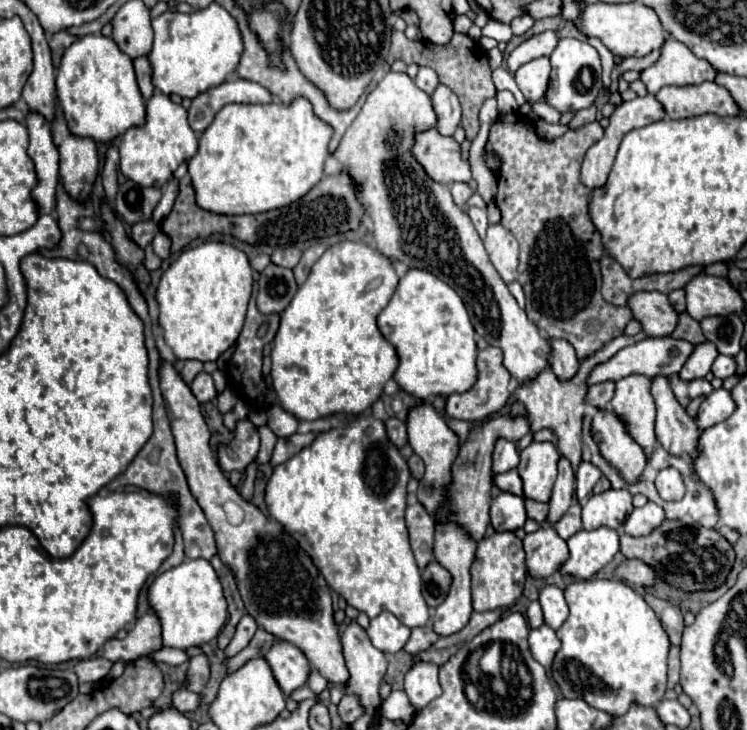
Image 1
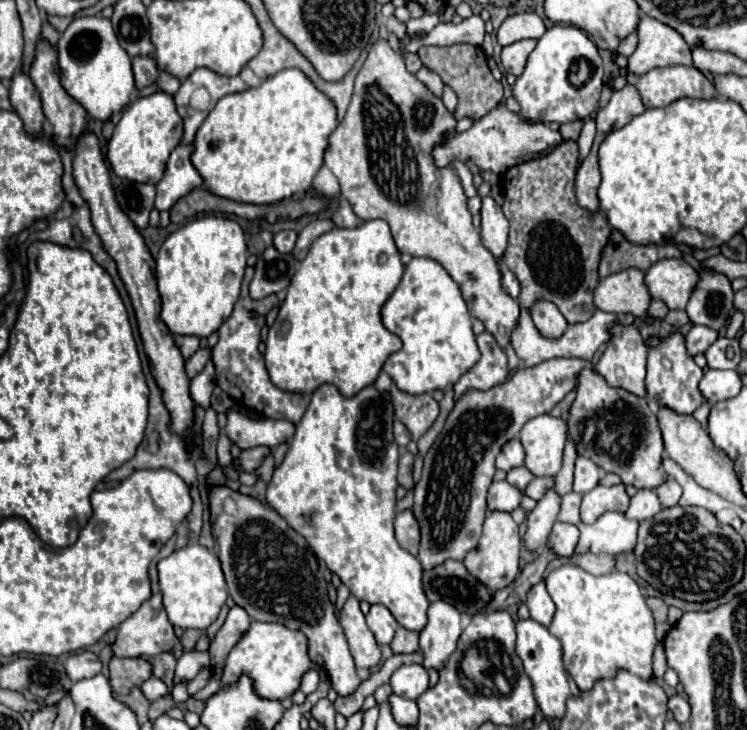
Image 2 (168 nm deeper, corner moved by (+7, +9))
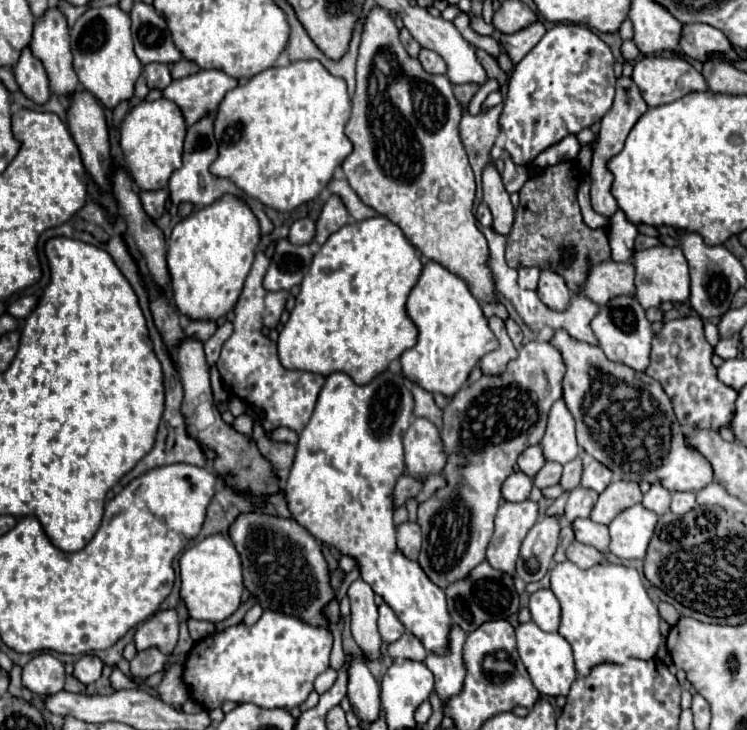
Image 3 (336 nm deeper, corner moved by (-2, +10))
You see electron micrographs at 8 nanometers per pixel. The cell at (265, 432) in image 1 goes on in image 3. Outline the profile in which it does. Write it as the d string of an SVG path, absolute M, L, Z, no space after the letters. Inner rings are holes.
M244 413L240 417L237 417L233 423L233 427L239 433L242 433L248 437L252 436L254 420L250 419L250 415Z

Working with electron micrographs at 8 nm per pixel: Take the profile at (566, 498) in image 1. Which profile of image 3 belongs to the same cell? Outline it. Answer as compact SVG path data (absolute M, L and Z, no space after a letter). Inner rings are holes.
M546 515L536 525L528 531L522 549L520 549L520 559L530 561L536 559L540 563L540 569L530 575L530 581L542 579L548 567L552 565L552 555L556 553L558 545L558 535L560 535L560 517L558 515Z

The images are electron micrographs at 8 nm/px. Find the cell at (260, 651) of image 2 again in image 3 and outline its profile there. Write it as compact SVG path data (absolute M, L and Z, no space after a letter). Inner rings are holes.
M264 611L250 627L240 623L194 643L184 665L184 683L190 697L204 709L220 707L224 701L292 709L306 701L314 689L314 679L328 669L330 649L330 629L306 625L284 613Z

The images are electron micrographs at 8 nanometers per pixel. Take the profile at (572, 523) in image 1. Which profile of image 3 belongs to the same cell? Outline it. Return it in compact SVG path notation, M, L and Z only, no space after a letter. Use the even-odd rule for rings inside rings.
M576 487L574 491L570 491L566 511L564 511L564 519L568 523L572 523L578 517L590 517L590 511L592 511L596 499L598 499L598 493L594 493L592 489Z

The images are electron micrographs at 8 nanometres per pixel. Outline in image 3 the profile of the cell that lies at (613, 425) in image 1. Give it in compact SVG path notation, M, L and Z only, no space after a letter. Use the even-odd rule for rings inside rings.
M556 331L550 343L556 349L560 349L566 363L564 403L568 405L572 417L576 419L578 445L596 461L606 465L616 479L634 481L634 483L660 481L660 485L666 487L668 491L698 491L712 481L714 475L710 463L696 449L684 445L684 429L678 425L670 399L666 397L658 381L654 381L646 373L634 373L632 369L626 369L626 365L608 361L600 347L574 341L568 337L566 331Z

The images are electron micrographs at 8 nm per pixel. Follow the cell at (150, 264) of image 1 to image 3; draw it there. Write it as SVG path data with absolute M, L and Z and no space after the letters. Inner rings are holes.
M162 189L160 191L140 191L138 197L140 197L140 203L142 203L146 215L154 221L160 219L160 215L164 213L164 203L166 203L168 193Z

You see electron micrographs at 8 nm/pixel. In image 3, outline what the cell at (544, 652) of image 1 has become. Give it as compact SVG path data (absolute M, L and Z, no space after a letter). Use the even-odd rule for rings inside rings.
M522 623L516 629L516 639L518 639L518 653L522 663L526 665L530 679L534 687L546 695L546 697L558 697L558 695L568 695L572 683L576 681L576 667L574 667L574 657L570 643L560 635L560 633L546 633L542 631L536 623Z

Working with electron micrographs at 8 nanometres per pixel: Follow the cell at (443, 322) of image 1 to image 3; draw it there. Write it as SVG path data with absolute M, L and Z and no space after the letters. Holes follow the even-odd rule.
M434 261L424 265L412 287L406 301L406 313L418 329L418 343L402 353L402 373L430 393L452 397L466 383L476 363L498 347L498 341L482 315L480 303L472 297L468 285Z

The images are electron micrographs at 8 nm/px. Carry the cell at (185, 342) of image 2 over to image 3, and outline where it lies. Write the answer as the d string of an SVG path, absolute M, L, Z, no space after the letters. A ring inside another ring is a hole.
M190 321L184 329L186 337L188 339L194 339L194 341L200 341L200 343L206 343L214 331L218 329L218 325L214 321Z

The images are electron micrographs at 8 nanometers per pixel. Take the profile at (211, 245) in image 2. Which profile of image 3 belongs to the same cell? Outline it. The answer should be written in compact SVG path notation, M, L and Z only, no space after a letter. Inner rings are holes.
M226 195L182 219L168 241L172 301L188 319L218 321L234 309L260 243L260 225L240 199Z

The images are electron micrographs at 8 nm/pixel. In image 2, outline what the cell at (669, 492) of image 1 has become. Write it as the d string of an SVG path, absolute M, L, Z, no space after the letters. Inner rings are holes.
M671 478L671 480L667 480L665 484L661 484L657 490L657 496L659 496L659 502L663 504L663 508L671 508L671 506L677 506L677 502L679 502L679 498L681 498L681 494L683 494L683 490L681 490L681 486Z

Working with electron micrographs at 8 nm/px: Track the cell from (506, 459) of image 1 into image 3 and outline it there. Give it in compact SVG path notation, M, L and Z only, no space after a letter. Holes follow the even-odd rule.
M530 445L526 447L520 457L518 457L518 467L522 473L526 473L528 477L534 477L534 473L546 463L546 459L542 457L542 449L540 445Z

